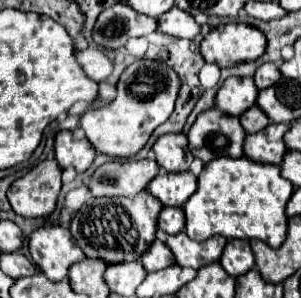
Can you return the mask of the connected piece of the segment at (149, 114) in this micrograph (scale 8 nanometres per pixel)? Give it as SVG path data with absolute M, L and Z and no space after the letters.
M142 58L122 72L116 88L118 94L110 104L82 114L80 128L98 152L104 152L112 158L130 158L144 148L154 128L166 122L172 114L180 90L180 78L164 62Z

